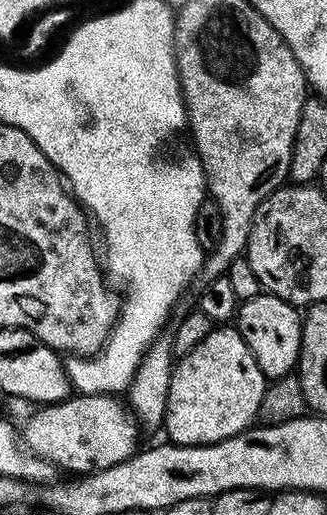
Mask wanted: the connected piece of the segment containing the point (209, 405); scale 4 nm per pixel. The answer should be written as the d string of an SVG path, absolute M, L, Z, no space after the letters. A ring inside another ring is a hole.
M213 327L202 342L175 361L163 431L168 431L173 444L213 444L236 436L259 417L265 387L262 370L235 327Z

